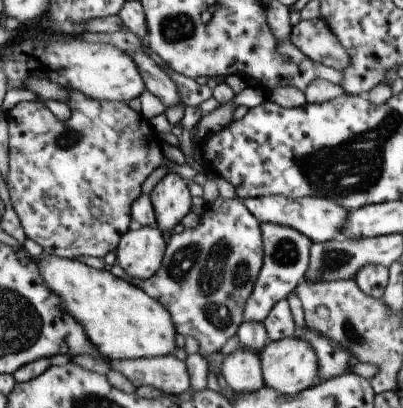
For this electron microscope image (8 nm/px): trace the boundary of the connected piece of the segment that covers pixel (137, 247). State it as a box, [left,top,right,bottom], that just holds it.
[116,227,166,278]

